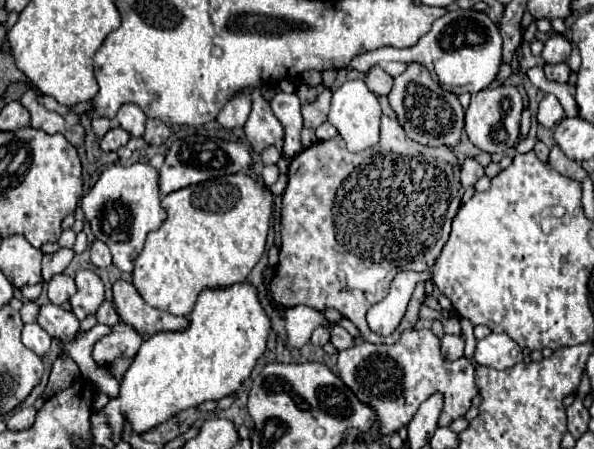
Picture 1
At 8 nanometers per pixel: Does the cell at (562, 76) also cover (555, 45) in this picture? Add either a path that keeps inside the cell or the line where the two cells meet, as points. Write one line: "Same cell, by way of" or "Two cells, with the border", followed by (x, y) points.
Two cells, with the border (542, 64), (559, 64), (562, 62), (568, 63)

